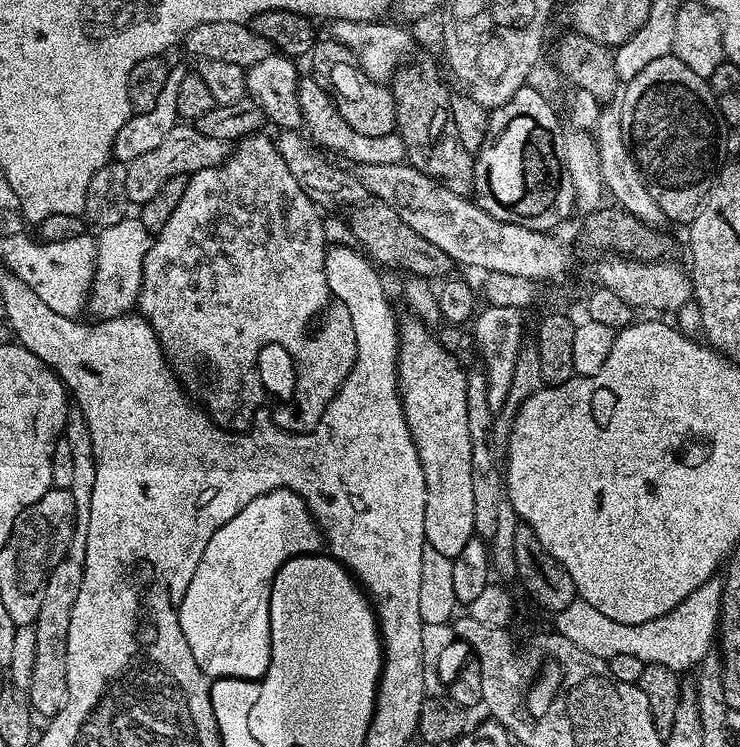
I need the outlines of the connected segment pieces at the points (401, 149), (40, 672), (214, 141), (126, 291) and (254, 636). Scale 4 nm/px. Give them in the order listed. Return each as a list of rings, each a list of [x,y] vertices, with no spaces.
[[[301,75],[299,77],[296,93],[300,103],[300,119],[303,127],[305,129],[308,127],[309,133],[307,132],[307,135],[309,137],[312,135],[313,138],[311,137],[311,139],[317,145],[320,143],[326,148],[333,148],[334,151],[341,152],[342,155],[356,160],[355,163],[357,165],[398,164],[407,157],[406,146],[396,132],[391,132],[385,136],[358,134],[358,130],[354,130],[344,121],[344,113],[338,107],[338,104],[336,108],[335,102],[332,101],[333,93],[319,79],[313,78],[311,75],[308,76]]]
[[[65,558],[61,564],[50,570],[50,578],[46,582],[46,594],[42,598],[42,606],[38,610],[38,618],[34,625],[34,672],[30,674],[30,682],[26,689],[29,705],[37,717],[51,718],[62,710],[68,697],[66,686],[66,634],[70,632],[70,610],[74,610],[74,602],[78,598],[78,590],[82,590],[82,574],[84,566],[81,561]]]
[[[188,122],[177,123],[166,139],[154,150],[142,154],[142,158],[134,158],[126,165],[126,194],[133,205],[145,204],[172,176],[189,177],[203,168],[213,168],[228,157],[229,145],[218,138],[210,138]]]
[[[121,222],[109,228],[100,228],[98,236],[99,259],[93,272],[92,288],[88,293],[87,311],[96,313],[101,320],[117,314],[128,314],[140,299],[140,266],[144,263],[150,234],[139,222]]]
[[[275,488],[254,498],[252,502],[246,502],[246,506],[242,506],[242,510],[238,510],[230,522],[214,530],[214,538],[206,542],[206,550],[202,550],[202,558],[190,578],[190,586],[186,586],[183,596],[179,597],[176,610],[182,638],[186,638],[186,646],[190,646],[190,654],[194,654],[194,662],[198,662],[205,676],[212,680],[262,680],[274,654],[274,641],[271,638],[274,623],[268,617],[268,611],[275,575],[287,560],[319,553],[321,548],[322,533],[312,511],[301,496],[288,488]]]

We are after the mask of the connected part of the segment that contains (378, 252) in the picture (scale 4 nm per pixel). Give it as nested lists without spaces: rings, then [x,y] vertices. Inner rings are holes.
[[[365,202],[349,216],[352,217],[348,220],[348,228],[352,231],[353,238],[357,240],[355,243],[377,265],[385,264],[388,268],[402,268],[406,274],[425,278],[445,275],[444,267],[449,267],[450,264],[448,257],[442,254],[442,250],[438,250],[438,246],[426,242],[426,238],[410,230],[410,226],[406,226],[406,222],[402,222],[400,215],[388,204]]]

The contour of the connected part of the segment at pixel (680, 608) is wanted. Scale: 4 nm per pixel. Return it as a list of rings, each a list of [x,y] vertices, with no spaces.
[[[713,578],[702,586],[698,586],[698,590],[694,590],[694,594],[690,594],[681,604],[674,606],[674,610],[662,614],[662,618],[654,618],[650,622],[642,622],[641,624],[623,624],[622,622],[608,620],[606,614],[598,614],[598,610],[594,610],[594,606],[590,606],[590,602],[577,598],[574,602],[570,602],[570,606],[566,606],[566,610],[555,613],[555,631],[566,637],[579,649],[586,650],[589,654],[598,655],[605,662],[618,654],[634,654],[634,658],[641,660],[644,665],[661,664],[662,666],[670,666],[675,672],[684,674],[687,673],[687,668],[695,669],[704,659],[704,656],[713,651],[712,639],[716,640],[718,636],[720,603],[723,593],[723,583],[719,579]]]

